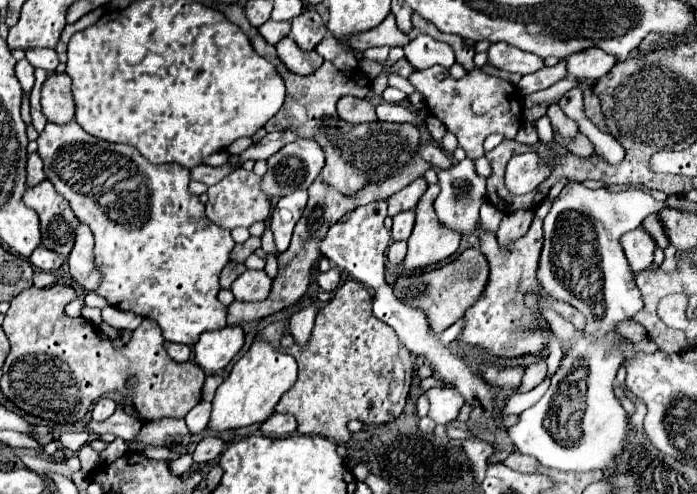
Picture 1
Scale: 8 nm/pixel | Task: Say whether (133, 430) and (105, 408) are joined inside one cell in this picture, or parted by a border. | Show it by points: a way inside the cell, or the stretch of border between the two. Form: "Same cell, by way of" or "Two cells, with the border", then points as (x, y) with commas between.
Two cells, with the border (89, 418), (94, 419), (96, 422), (107, 420), (108, 418), (110, 418), (110, 416), (112, 416), (112, 414), (114, 414), (118, 405)

